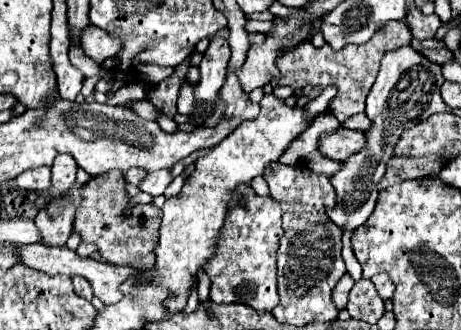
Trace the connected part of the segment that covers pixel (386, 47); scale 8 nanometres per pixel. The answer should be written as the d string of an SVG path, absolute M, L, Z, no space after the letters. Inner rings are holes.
M389 21L389 25L385 25L385 29L379 29L365 45L349 45L345 49L341 49L341 53L333 53L333 49L329 49L329 45L323 45L321 49L315 49L311 45L311 41L301 43L299 47L281 53L281 57L277 57L277 67L281 71L279 79L273 79L271 85L289 85L293 89L303 89L307 85L319 85L319 87L327 87L327 85L337 85L337 95L335 99L329 103L329 111L339 119L345 121L355 113L365 111L365 97L377 77L379 71L379 63L383 59L383 55L387 51L395 51L403 45L411 43L411 33L407 29L407 25L403 21Z

